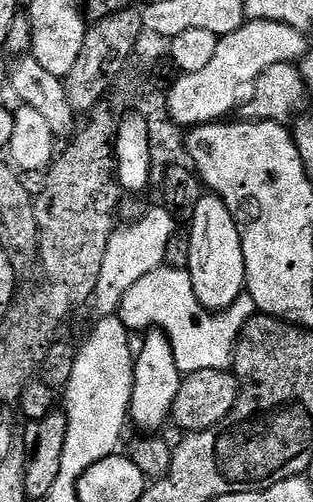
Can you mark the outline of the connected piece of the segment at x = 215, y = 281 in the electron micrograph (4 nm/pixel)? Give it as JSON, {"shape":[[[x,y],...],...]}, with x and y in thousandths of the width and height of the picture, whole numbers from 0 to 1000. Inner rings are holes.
{"shape":[[[684,388],[639,390],[604,438],[610,468],[601,484],[604,520],[597,542],[610,548],[617,580],[658,616],[719,620],[780,586],[789,566],[783,548],[783,500],[770,500],[770,468],[757,444],[719,412],[719,404]]]}

